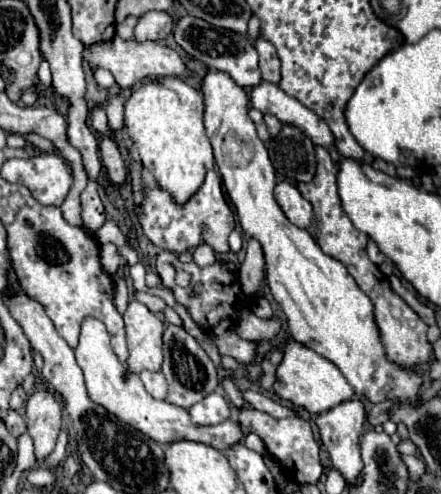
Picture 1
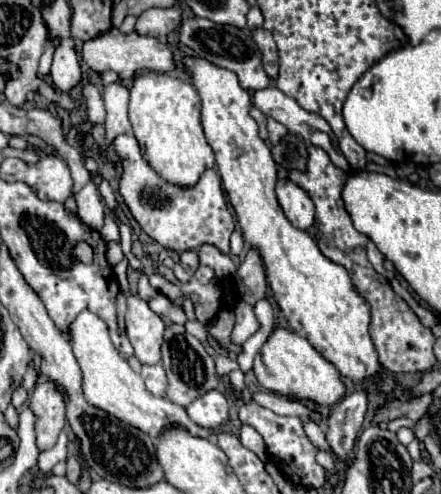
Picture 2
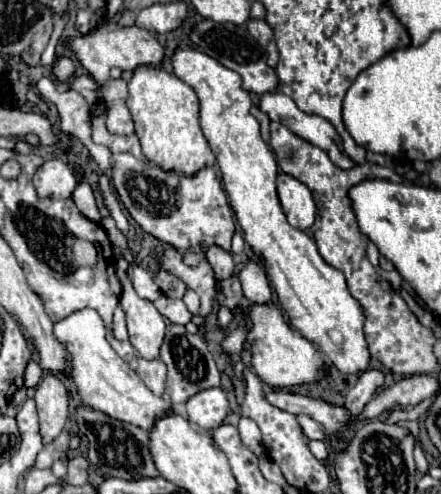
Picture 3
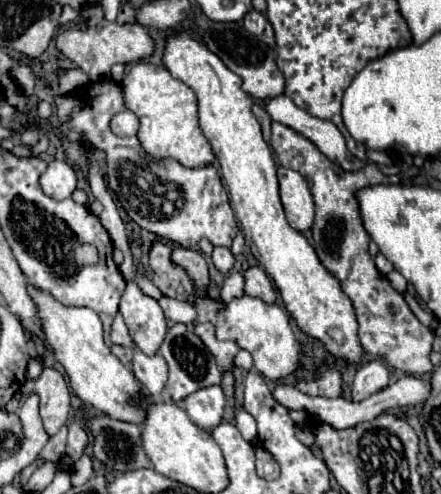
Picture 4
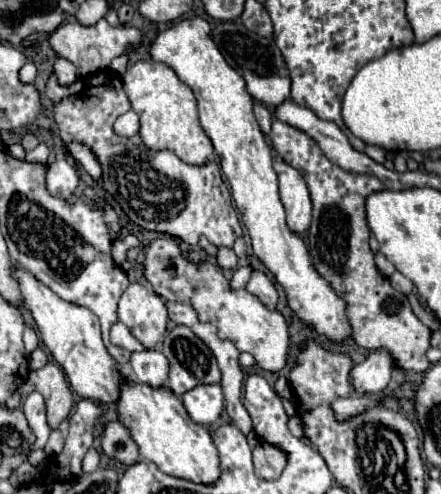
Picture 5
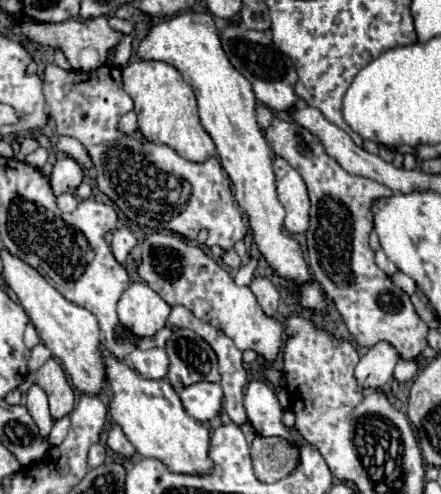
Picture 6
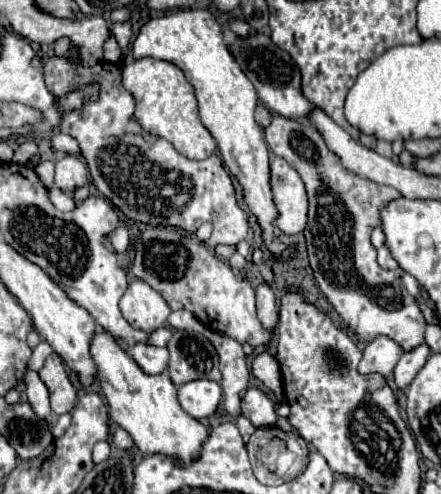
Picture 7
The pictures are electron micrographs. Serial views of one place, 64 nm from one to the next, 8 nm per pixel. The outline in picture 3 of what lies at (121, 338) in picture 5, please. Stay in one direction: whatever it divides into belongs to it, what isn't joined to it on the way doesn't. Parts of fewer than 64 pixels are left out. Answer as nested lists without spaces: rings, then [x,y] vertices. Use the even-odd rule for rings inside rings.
[[[118,308],[118,310],[114,312],[112,334],[114,334],[116,340],[128,340],[128,332],[126,332],[126,322],[124,322],[124,312],[122,312],[122,308]]]

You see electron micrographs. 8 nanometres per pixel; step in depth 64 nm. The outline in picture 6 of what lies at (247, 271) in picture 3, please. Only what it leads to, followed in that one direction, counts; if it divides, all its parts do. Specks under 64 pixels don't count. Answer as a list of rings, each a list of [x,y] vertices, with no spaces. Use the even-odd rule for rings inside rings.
[[[254,278],[252,284],[250,284],[250,290],[254,292],[260,308],[264,310],[266,316],[276,316],[276,310],[278,310],[278,290],[274,288],[274,284],[266,278]]]

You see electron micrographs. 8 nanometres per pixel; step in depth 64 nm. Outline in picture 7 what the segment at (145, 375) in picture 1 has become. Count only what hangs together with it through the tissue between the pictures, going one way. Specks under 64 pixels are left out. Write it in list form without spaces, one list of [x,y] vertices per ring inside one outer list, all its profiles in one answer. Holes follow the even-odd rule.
[[[136,344],[132,346],[130,354],[136,360],[136,364],[148,374],[160,374],[166,370],[166,364],[168,364],[166,348],[152,346],[152,344]]]

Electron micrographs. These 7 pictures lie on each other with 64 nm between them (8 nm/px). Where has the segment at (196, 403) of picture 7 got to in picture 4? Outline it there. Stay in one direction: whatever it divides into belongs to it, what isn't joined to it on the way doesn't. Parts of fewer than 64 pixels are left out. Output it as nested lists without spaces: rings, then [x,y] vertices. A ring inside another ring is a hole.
[[[220,386],[200,388],[200,392],[192,392],[192,396],[184,398],[184,408],[190,420],[204,430],[212,430],[216,424],[220,424],[224,406],[226,398]]]

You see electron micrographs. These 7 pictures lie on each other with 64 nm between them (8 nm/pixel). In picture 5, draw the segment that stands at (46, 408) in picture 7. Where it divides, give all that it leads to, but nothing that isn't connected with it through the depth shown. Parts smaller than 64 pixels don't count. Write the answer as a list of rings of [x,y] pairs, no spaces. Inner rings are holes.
[[[40,392],[28,394],[26,402],[22,404],[22,410],[24,410],[24,414],[30,422],[30,428],[38,436],[36,444],[32,448],[44,448],[48,434],[50,434],[50,428],[48,428],[48,422],[46,422],[46,412],[44,412],[44,396],[40,396]]]

